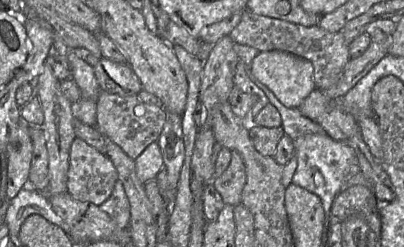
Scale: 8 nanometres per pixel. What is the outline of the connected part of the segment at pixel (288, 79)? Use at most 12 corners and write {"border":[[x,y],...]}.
{"border":[[260,51],[249,71],[288,108],[317,88],[313,64]]}

